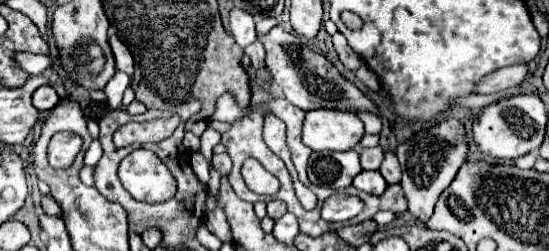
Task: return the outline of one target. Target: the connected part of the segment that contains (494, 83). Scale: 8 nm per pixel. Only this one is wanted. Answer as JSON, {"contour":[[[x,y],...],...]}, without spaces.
{"contour":[[[516,64],[516,66],[504,66],[500,70],[494,70],[492,74],[484,76],[476,84],[476,94],[494,94],[494,92],[504,92],[508,88],[520,86],[524,76],[528,72],[526,64]]]}

